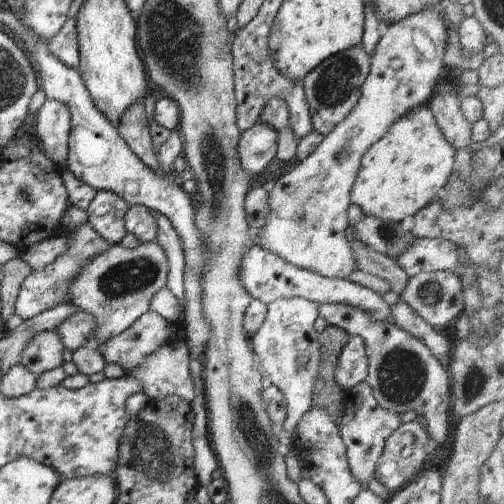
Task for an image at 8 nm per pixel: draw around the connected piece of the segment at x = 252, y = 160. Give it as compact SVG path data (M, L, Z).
M257 122L241 133L237 146L242 168L250 174L260 174L277 156L278 133L270 125Z

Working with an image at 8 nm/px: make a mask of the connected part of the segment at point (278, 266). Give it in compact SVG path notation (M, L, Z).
M254 244L246 250L241 258L241 267L238 269L239 282L249 295L268 306L278 299L302 297L309 301L319 303L334 303L350 305L362 312L369 313L375 321L390 321L393 316L390 307L382 297L372 289L345 279L331 279L321 274L301 269L295 264L286 262L277 254L264 250L260 245Z

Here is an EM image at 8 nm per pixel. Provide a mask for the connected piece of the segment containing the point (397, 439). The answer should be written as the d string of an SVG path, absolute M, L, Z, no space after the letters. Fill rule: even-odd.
M419 419L400 425L386 441L383 453L375 466L373 478L382 486L388 488L390 494L401 489L408 481L412 480L422 468L430 464L429 449L431 441L429 432Z

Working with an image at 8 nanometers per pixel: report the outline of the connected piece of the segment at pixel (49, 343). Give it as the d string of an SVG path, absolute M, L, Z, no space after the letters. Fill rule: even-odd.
M40 331L25 346L20 364L38 377L64 363L64 349L65 346L56 331Z

